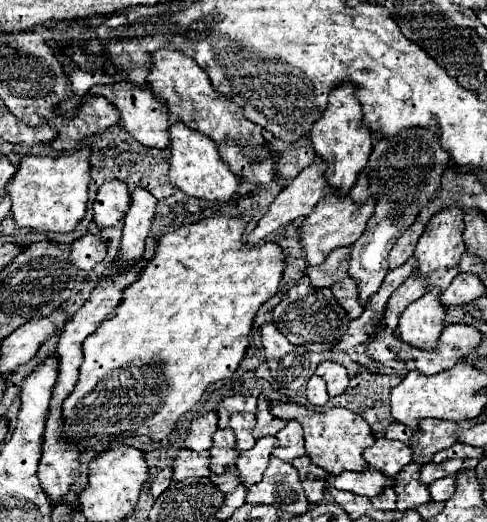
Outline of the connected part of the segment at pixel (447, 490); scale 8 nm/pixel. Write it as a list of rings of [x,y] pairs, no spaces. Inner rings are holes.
[[[446,476],[430,484],[430,494],[434,502],[444,502],[452,498],[454,492],[456,492],[456,476]]]

